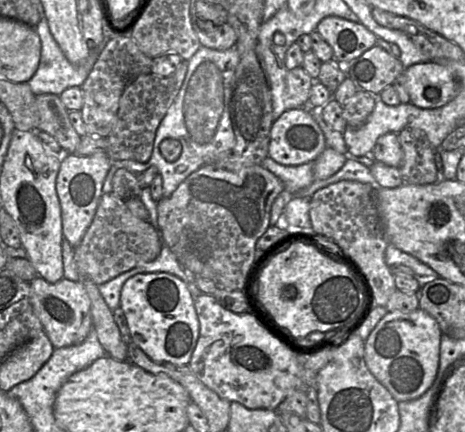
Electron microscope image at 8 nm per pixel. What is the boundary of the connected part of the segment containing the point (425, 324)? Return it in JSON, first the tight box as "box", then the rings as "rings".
{"box":[364,308,441,402],"rings":[[[421,308],[411,312],[388,311],[364,341],[366,365],[397,402],[417,399],[437,377],[441,336],[436,319]]]}

